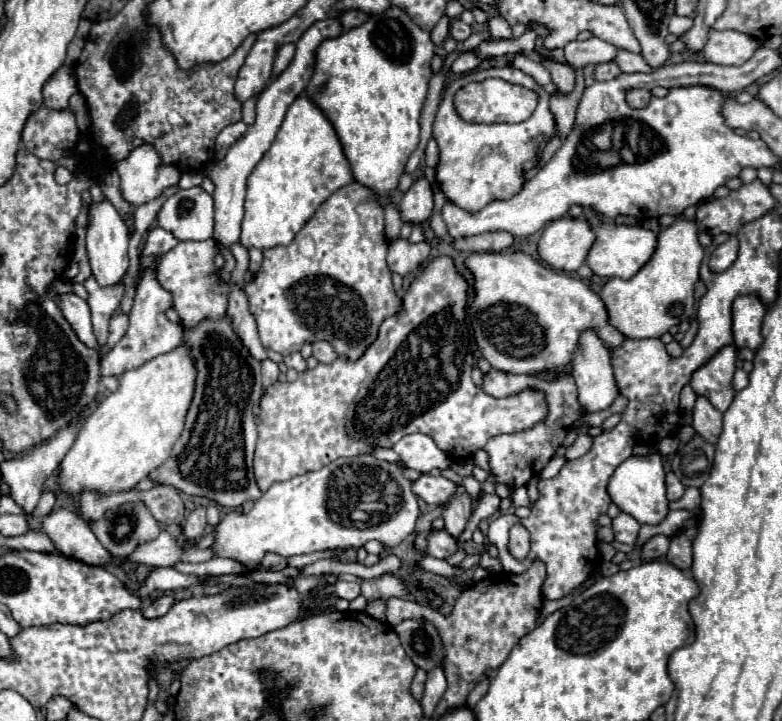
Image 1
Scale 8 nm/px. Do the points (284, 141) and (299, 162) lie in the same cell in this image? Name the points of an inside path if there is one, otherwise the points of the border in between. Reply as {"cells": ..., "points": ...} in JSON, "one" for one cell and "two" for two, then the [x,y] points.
{"cells":"one","points":[[303,160]]}

